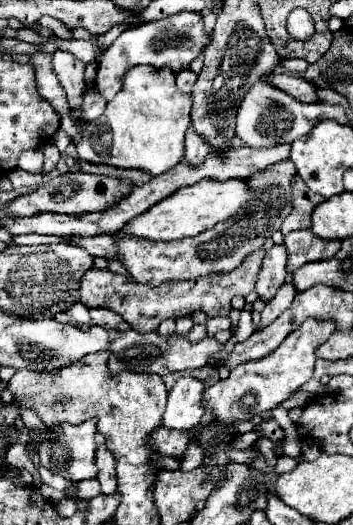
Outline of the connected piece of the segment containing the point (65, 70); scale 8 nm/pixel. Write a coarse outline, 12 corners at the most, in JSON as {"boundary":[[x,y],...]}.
{"boundary":[[56,51],[52,67],[68,95],[70,117],[86,127],[82,113],[84,63]]}

